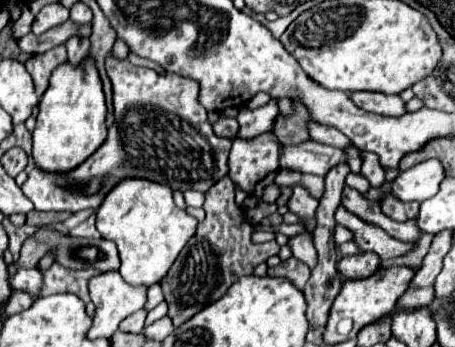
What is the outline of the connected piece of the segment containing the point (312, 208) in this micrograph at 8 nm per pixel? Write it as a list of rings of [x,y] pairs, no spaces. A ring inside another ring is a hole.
[[[295,185],[293,187],[293,195],[291,195],[291,199],[289,199],[287,205],[289,205],[289,211],[295,213],[297,217],[301,217],[303,221],[313,221],[319,201],[313,199],[303,187]]]

